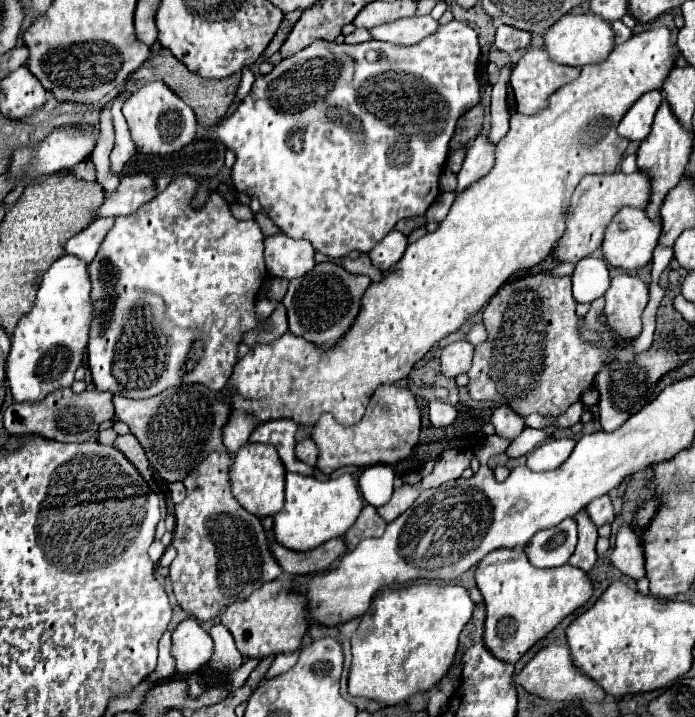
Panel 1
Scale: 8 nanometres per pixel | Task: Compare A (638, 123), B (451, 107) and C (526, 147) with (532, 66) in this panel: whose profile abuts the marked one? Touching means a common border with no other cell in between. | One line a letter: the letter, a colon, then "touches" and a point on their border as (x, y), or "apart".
A: apart
B: apart
C: touches (550, 96)

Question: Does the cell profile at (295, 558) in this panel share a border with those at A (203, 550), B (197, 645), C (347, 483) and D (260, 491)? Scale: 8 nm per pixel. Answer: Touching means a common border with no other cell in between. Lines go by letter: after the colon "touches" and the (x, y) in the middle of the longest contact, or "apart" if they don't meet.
A: touches (274, 556)
B: apart
C: touches (306, 550)
D: apart

